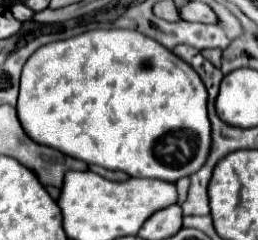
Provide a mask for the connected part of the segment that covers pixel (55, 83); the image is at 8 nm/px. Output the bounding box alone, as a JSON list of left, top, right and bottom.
[17,29,211,181]

